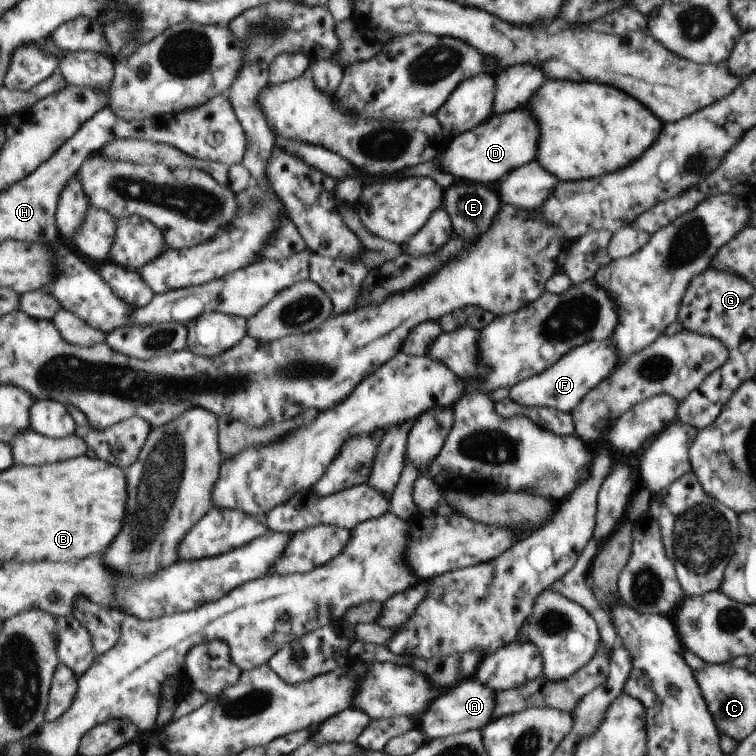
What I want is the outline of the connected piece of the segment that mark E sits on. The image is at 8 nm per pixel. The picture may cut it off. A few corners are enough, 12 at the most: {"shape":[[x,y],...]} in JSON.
{"shape":[[453,183],[444,196],[458,236],[488,228],[498,196],[480,183]]}

